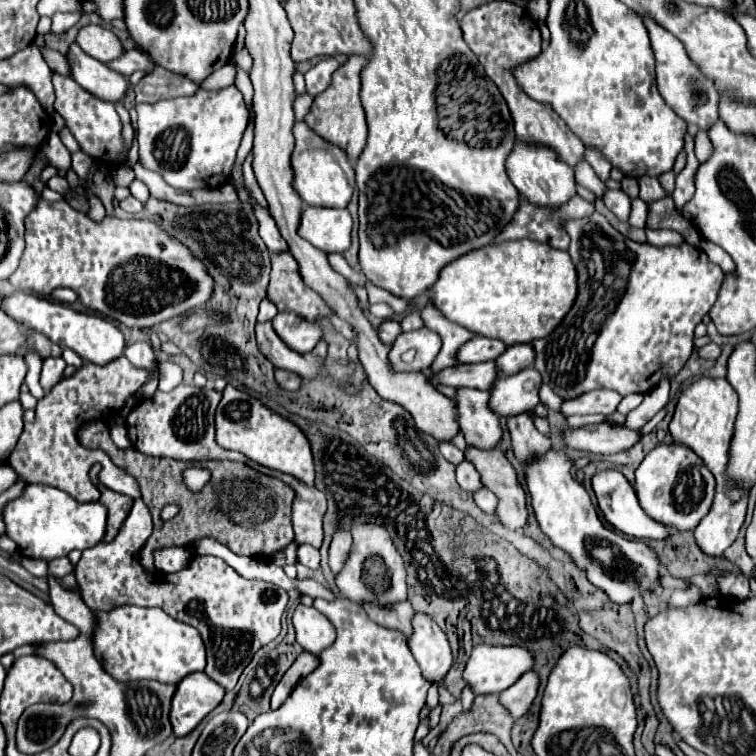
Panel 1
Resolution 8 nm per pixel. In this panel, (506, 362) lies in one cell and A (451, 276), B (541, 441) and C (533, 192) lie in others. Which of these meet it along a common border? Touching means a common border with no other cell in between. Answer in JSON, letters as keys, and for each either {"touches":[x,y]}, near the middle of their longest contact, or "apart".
{"A":{"touches":[520,343]},"B":"apart","C":"apart"}

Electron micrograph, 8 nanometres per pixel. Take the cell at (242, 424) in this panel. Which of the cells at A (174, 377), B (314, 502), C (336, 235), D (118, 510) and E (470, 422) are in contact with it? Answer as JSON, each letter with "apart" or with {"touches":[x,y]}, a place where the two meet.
{"A":"apart","B":{"touches":[297,478]},"C":"apart","D":"apart","E":"apart"}

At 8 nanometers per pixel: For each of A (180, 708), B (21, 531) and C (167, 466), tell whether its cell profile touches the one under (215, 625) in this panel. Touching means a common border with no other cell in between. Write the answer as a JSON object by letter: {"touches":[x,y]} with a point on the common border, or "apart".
{"A":{"touches":[214,681]},"B":{"touches":[93,546]},"C":{"touches":[147,538]}}

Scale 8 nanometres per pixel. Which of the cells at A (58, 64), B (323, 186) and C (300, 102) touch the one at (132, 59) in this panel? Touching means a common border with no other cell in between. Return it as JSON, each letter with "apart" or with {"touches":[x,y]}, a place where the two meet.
{"A":"apart","B":"apart","C":"apart"}

